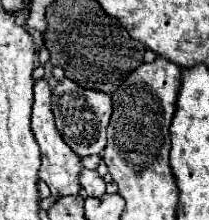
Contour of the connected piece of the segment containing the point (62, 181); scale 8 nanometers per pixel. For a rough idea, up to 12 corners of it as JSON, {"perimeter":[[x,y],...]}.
{"perimeter":[[41,78],[31,130],[41,148],[37,176],[53,198],[77,196],[81,158],[57,134]]}

